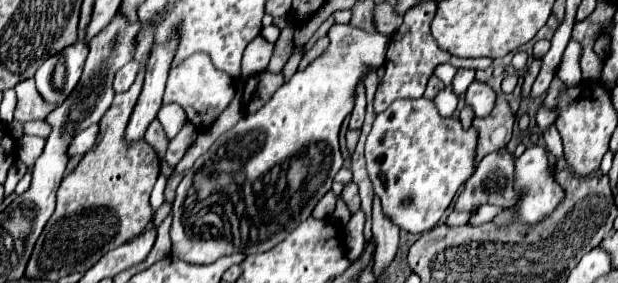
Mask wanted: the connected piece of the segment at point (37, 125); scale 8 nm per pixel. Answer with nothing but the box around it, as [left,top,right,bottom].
[23,121,51,138]

